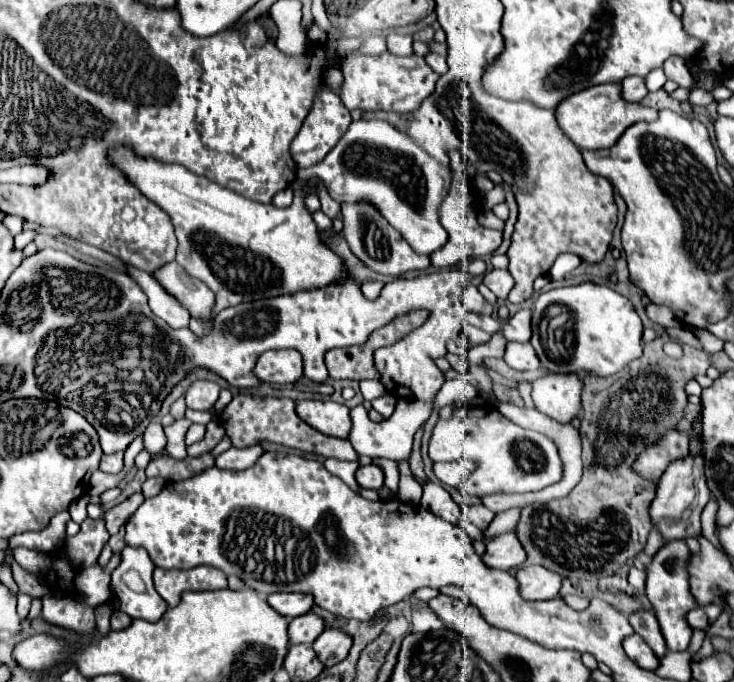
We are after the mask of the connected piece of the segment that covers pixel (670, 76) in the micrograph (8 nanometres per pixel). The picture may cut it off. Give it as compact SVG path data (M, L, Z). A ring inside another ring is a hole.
M673 55L663 63L663 69L668 80L675 81L679 87L689 89L693 85L693 75L683 57Z

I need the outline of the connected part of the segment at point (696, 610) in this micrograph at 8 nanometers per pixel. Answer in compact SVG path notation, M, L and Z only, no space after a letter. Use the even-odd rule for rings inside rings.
M693 607L687 613L687 623L691 625L691 629L705 629L707 627L707 615L701 607Z

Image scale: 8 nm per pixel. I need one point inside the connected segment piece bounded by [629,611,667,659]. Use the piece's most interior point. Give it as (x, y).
(644, 622)

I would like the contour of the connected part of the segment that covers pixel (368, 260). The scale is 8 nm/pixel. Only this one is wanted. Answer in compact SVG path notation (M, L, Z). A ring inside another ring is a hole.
M359 203L359 205L341 205L343 211L343 237L349 243L349 249L353 251L353 255L357 255L369 269L381 273L381 275L401 275L405 271L423 271L431 265L427 255L419 255L415 253L407 241L399 235L399 231L395 231L381 215L379 211L375 211L371 205Z

